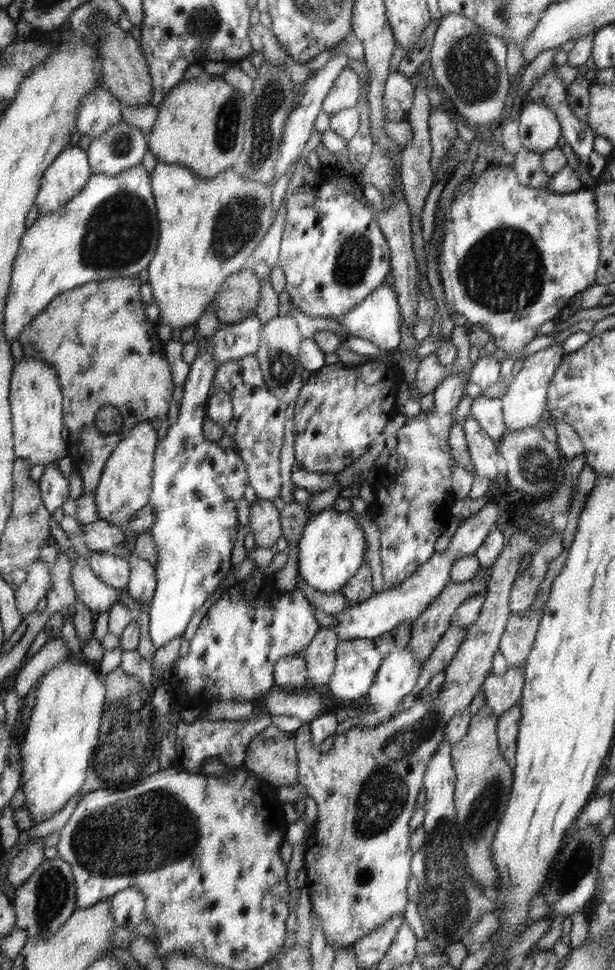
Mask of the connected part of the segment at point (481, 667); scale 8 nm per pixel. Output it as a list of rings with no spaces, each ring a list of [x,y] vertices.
[[[518,528],[504,545],[498,560],[490,566],[486,582],[484,604],[478,619],[468,627],[468,633],[462,640],[456,654],[445,669],[445,680],[440,693],[430,701],[416,699],[410,709],[402,709],[392,720],[372,729],[351,727],[346,732],[334,736],[332,749],[324,753],[310,742],[310,727],[303,723],[295,731],[298,750],[298,781],[306,788],[308,795],[314,798],[318,806],[318,815],[307,838],[304,869],[307,875],[307,890],[310,896],[312,912],[317,924],[322,928],[325,940],[335,951],[352,947],[372,930],[388,925],[395,917],[404,915],[408,898],[406,884],[410,884],[410,860],[414,851],[410,850],[410,818],[414,814],[416,798],[422,788],[422,776],[426,776],[428,766],[446,740],[444,729],[456,713],[469,708],[474,696],[480,692],[483,682],[490,676],[494,654],[499,650],[499,642],[510,614],[509,596],[512,585],[518,576],[520,562],[538,547],[536,536],[528,532],[530,528]]]

